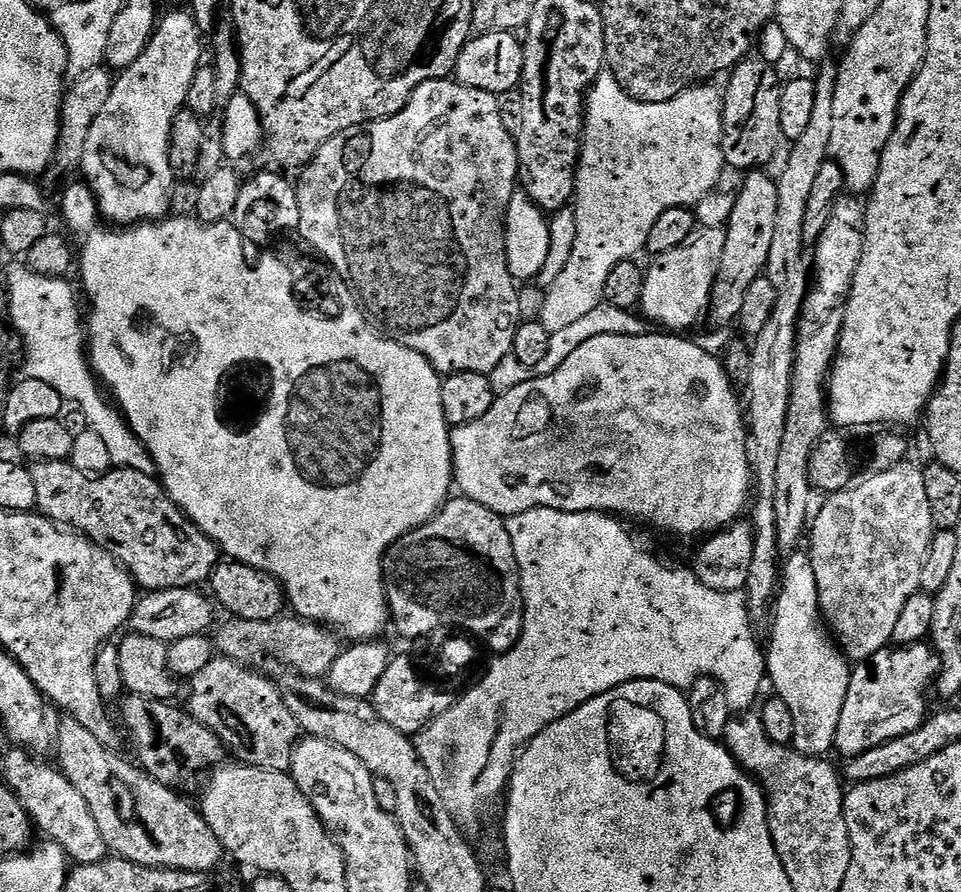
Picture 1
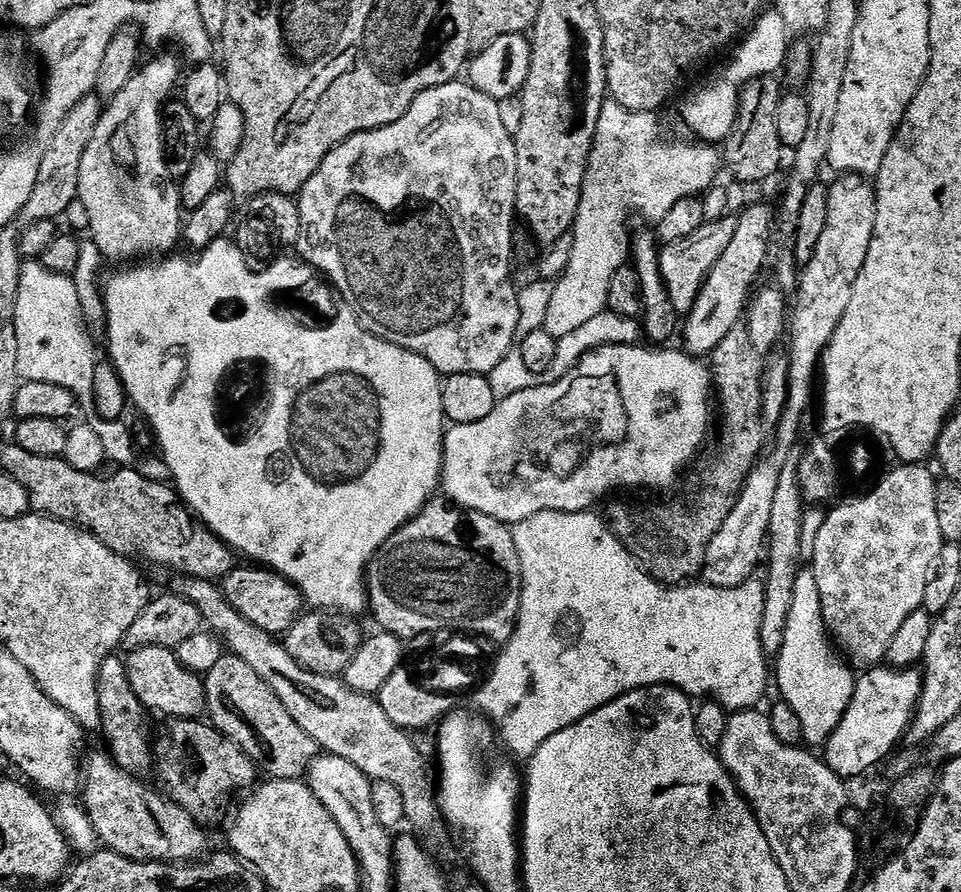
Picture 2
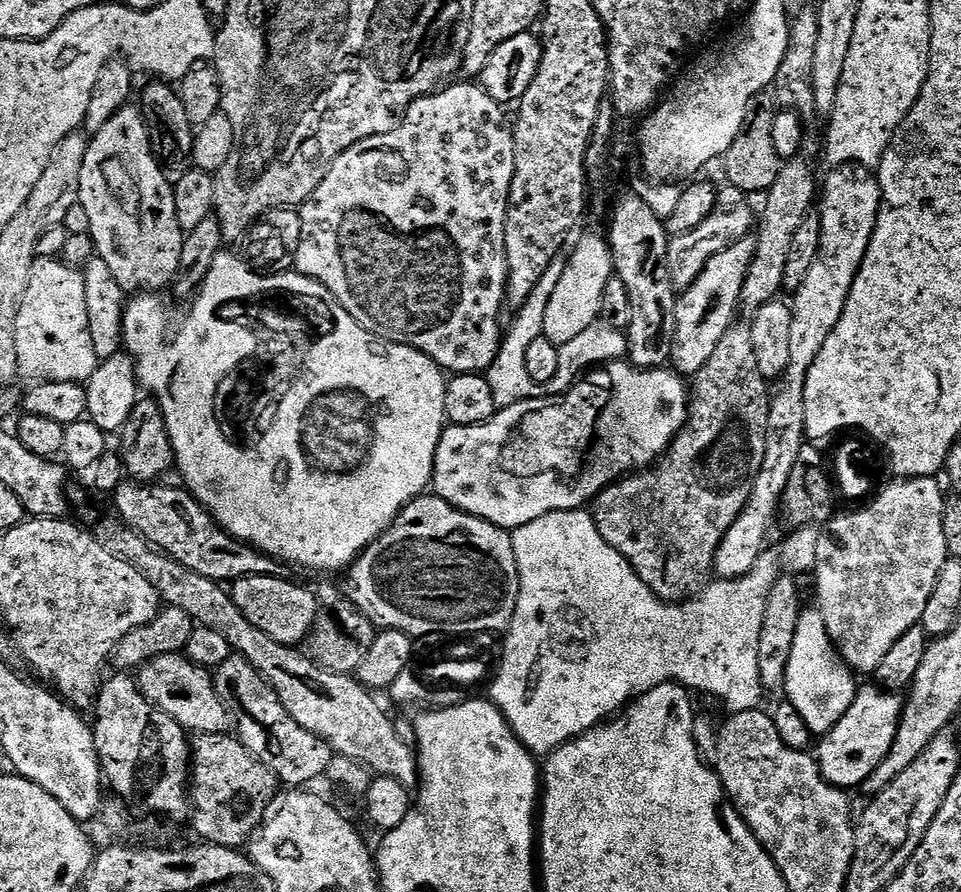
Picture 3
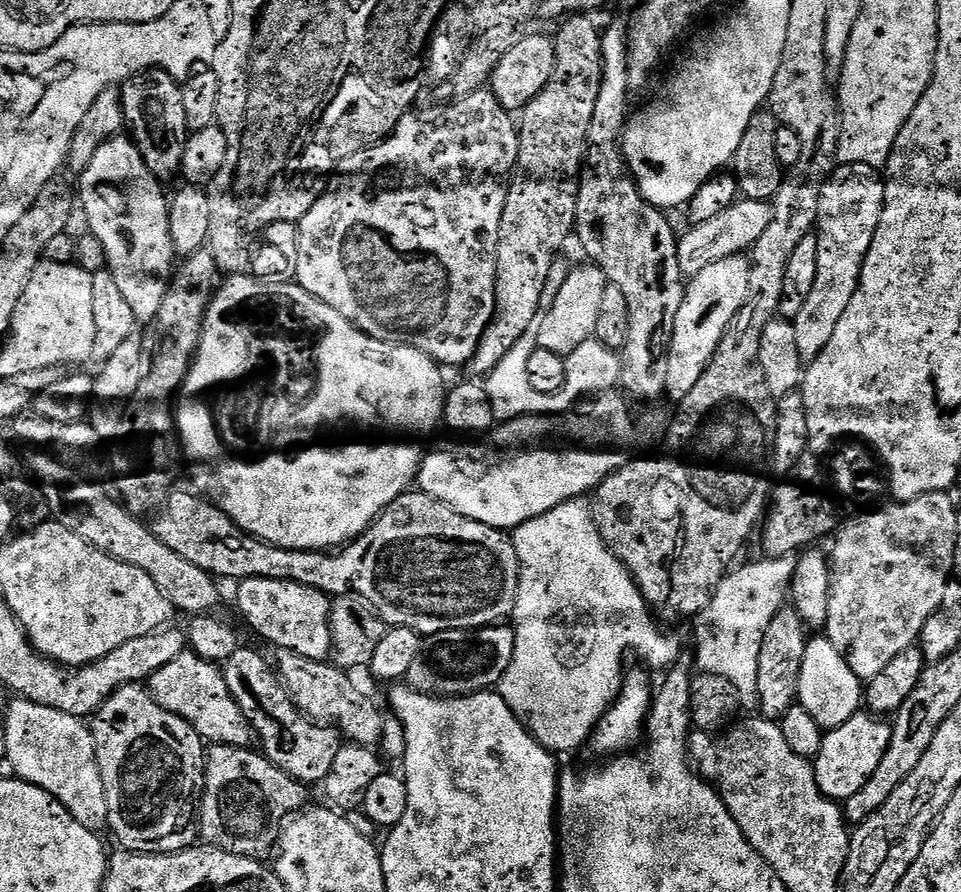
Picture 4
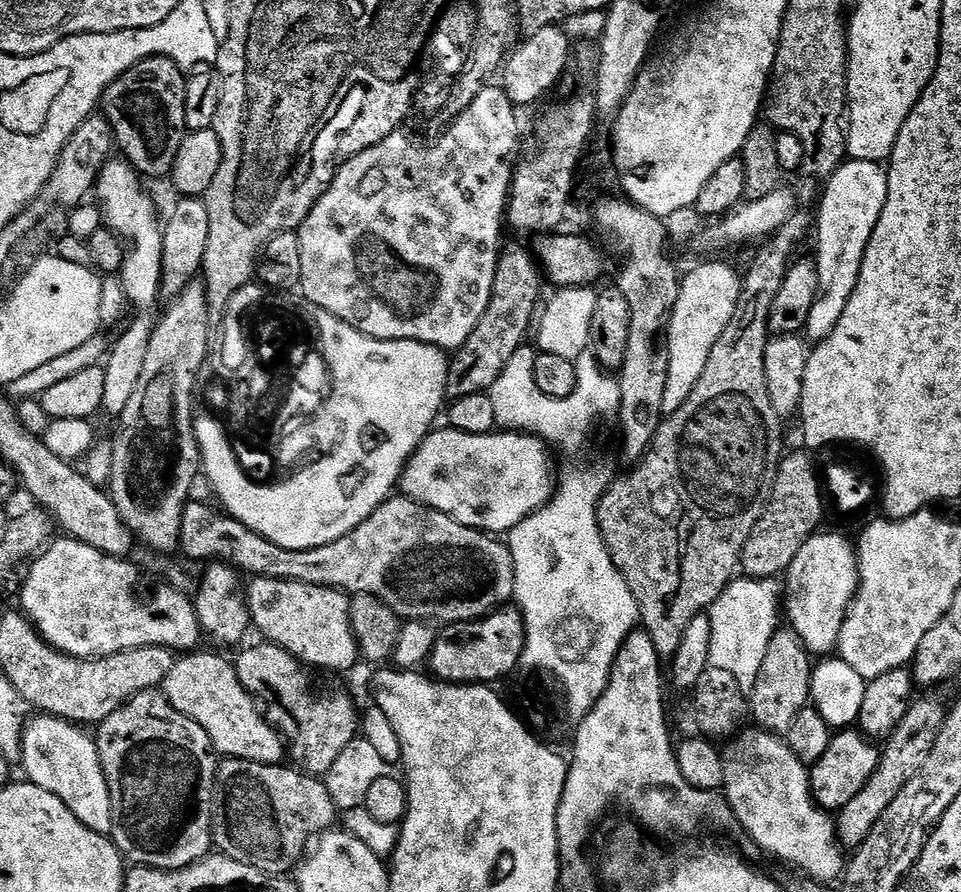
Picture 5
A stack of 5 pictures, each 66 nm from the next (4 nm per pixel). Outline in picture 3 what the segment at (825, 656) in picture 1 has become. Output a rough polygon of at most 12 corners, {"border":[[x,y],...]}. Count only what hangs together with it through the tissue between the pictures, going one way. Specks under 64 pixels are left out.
{"border":[[819,607],[800,613],[784,682],[823,734],[858,691]]}

